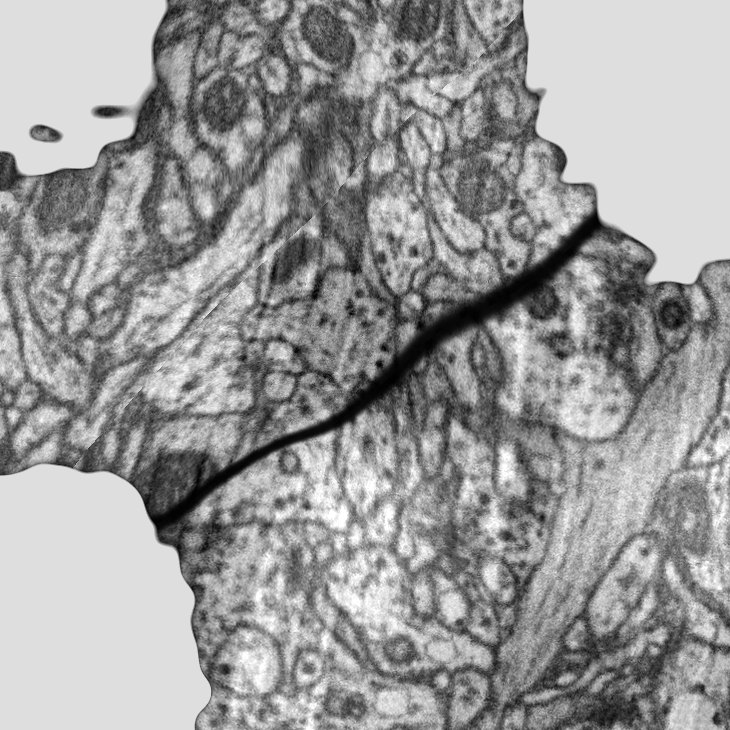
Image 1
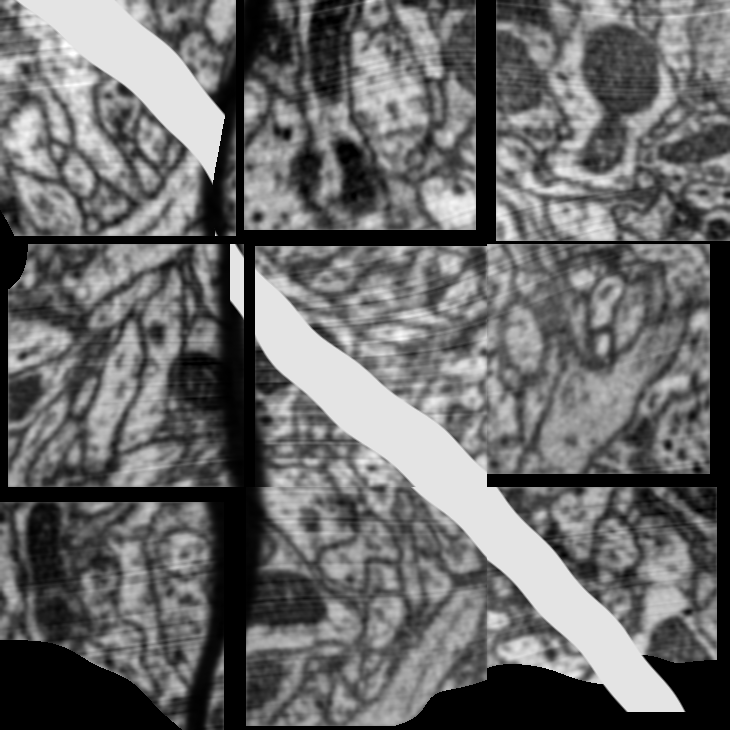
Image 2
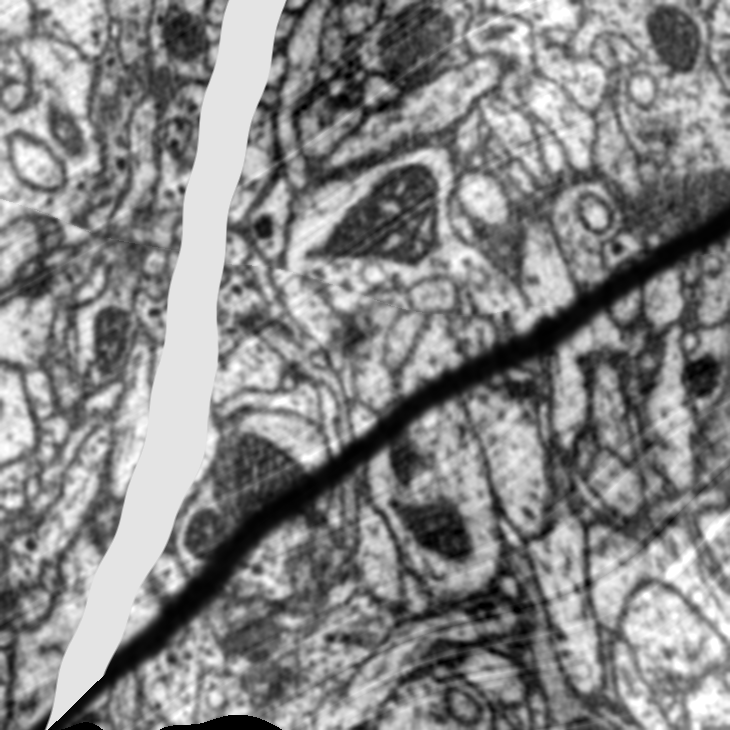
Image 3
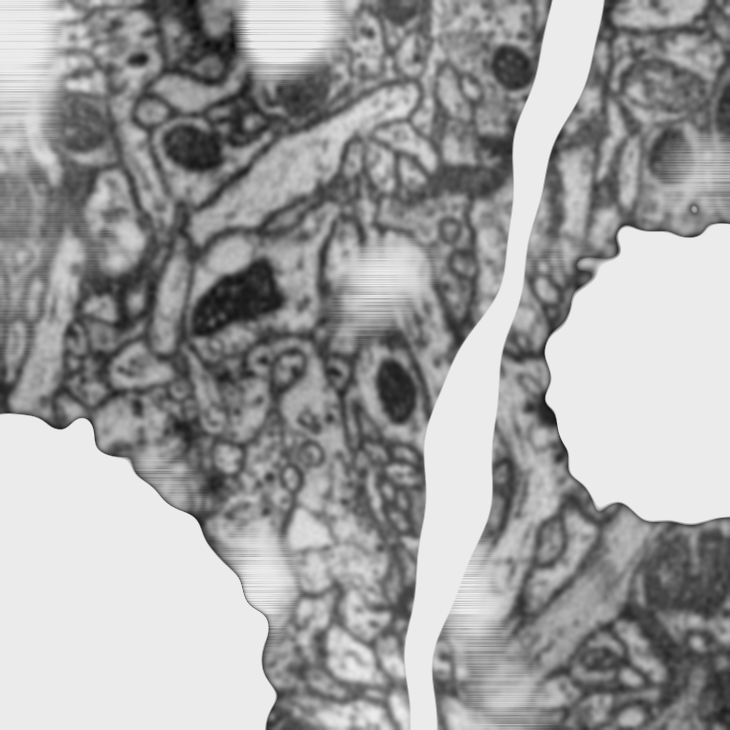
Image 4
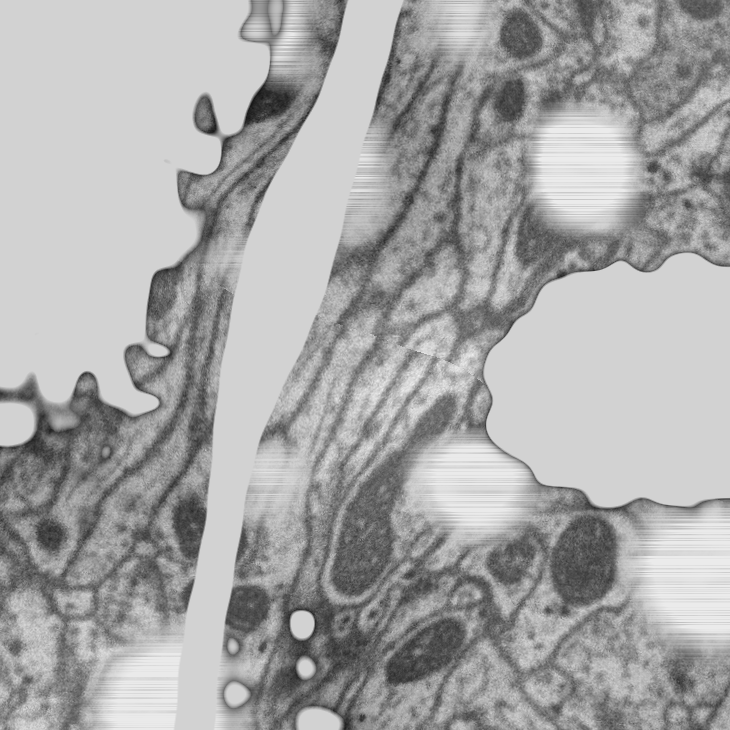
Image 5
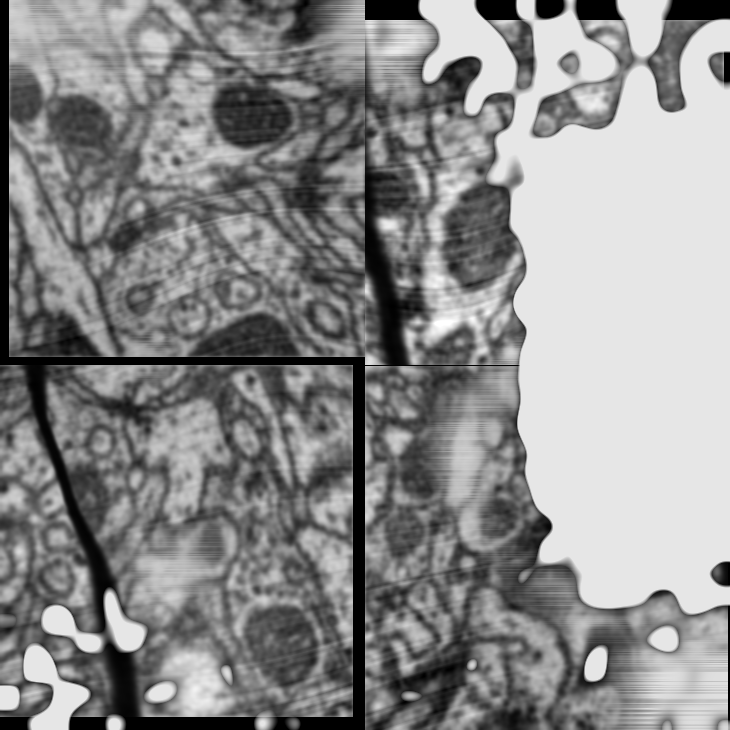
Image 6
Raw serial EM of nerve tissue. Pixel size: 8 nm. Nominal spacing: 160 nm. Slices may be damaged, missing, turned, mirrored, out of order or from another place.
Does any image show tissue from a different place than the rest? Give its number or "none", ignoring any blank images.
5

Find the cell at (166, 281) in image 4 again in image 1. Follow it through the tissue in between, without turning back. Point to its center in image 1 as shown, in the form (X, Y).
(197, 375)

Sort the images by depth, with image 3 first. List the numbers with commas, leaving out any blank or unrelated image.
3, 4, 1, 2, 6

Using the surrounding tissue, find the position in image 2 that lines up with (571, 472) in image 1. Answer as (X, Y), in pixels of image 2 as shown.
(561, 394)

